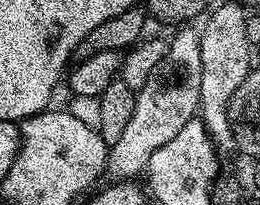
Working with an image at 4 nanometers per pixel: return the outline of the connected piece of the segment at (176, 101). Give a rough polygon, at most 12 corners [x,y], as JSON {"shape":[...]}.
{"shape":[[182,25],[109,144],[130,181],[199,114],[201,37]]}

